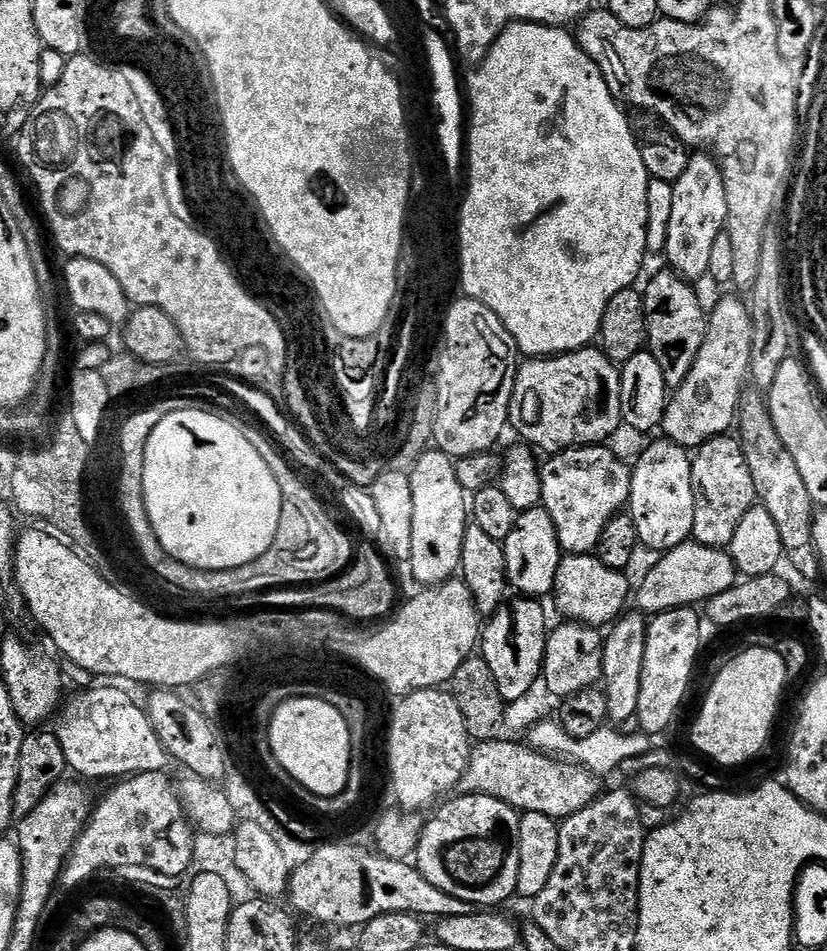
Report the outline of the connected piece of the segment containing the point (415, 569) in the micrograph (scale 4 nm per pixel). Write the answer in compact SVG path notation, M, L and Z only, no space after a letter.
M424 452L410 469L413 495L412 576L420 586L443 584L457 575L462 558L462 542L470 523L470 504L459 485L453 457L445 452Z

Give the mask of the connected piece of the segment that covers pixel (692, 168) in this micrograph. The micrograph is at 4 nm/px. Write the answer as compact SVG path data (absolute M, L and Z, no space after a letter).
M704 152L693 153L687 169L673 184L672 213L668 224L664 258L673 271L689 282L704 278L709 270L714 241L727 227L729 206L726 201L725 180L715 159Z

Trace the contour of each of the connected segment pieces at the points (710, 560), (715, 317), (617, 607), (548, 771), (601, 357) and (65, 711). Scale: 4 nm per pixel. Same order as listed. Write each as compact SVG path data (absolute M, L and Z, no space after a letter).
M687 542L665 551L659 558L661 560L645 574L640 589L634 592L635 607L644 614L703 605L715 595L730 590L738 582L732 557L723 548Z
M728 296L725 300L718 301L713 308L711 305L702 350L698 350L698 358L694 358L694 366L690 366L690 374L686 374L686 382L682 382L682 386L675 389L674 395L668 401L668 409L664 411L662 432L667 439L680 444L684 449L695 450L712 437L725 435L735 425L740 394L745 391L746 381L749 379L751 344L751 314L749 305L744 300L735 300Z
M594 554L583 556L565 555L557 568L556 585L554 589L554 599L556 598L556 608L561 612L563 619L577 624L588 624L591 628L603 629L611 625L625 611L624 603L629 603L630 588L628 592L628 580L625 573L618 568L606 566Z
M493 738L480 743L471 749L468 765L458 785L459 791L464 794L477 792L486 794L490 798L498 798L506 802L517 812L533 812L534 814L546 814L551 820L557 822L565 820L570 814L576 814L588 803L601 795L601 777L583 764L569 762L564 758L557 758L547 752L538 752L527 743L515 744L512 740L500 740Z
M596 346L558 356L525 359L516 369L508 422L523 443L544 454L599 445L622 428L620 368Z
M98 686L67 695L55 720L52 731L62 748L64 763L84 778L126 778L142 772L165 771L170 764L147 711L120 688Z

